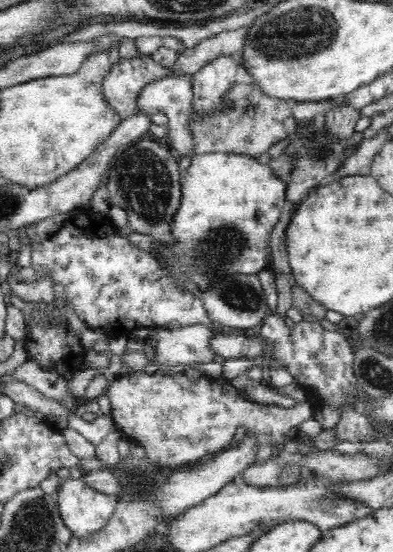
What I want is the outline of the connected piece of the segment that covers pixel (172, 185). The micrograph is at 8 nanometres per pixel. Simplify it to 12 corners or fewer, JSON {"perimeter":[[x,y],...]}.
{"perimeter":[[148,137],[116,151],[110,205],[176,249],[178,161]]}

